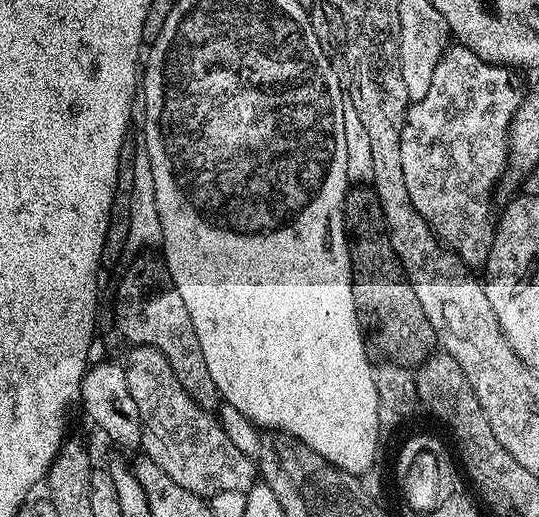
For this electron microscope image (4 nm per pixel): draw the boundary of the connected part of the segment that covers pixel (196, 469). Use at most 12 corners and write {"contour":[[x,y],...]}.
{"contour":[[153,347],[123,364],[143,454],[182,489],[249,491],[258,467]]}

